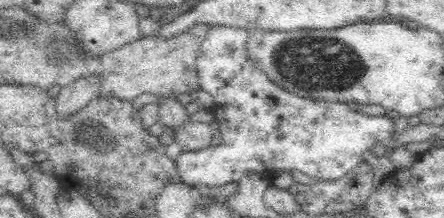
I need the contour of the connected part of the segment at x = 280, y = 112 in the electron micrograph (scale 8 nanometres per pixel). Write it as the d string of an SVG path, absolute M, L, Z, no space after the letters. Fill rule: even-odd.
M210 26L201 42L195 60L196 75L200 77L201 89L214 97L212 110L222 142L218 146L208 146L208 149L181 152L175 159L175 167L182 182L199 190L214 192L228 182L238 182L248 172L268 172L270 176L276 171L299 172L308 177L336 180L360 164L364 153L392 138L397 124L385 115L366 115L354 111L351 105L304 99L276 87L249 62L248 55L244 54L246 40L246 29Z

